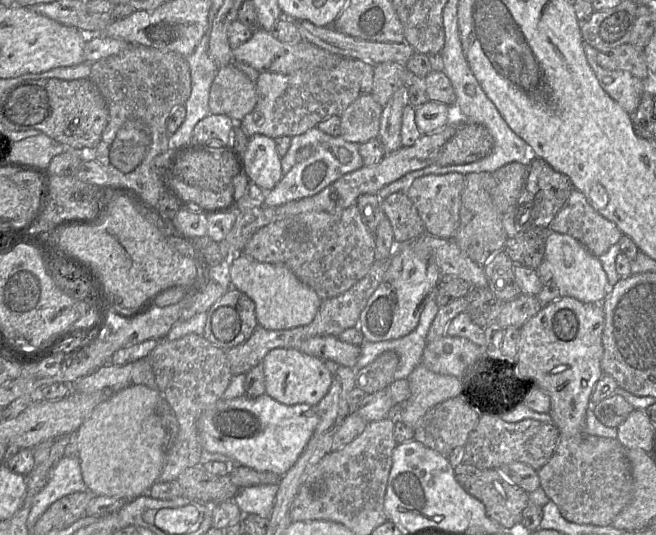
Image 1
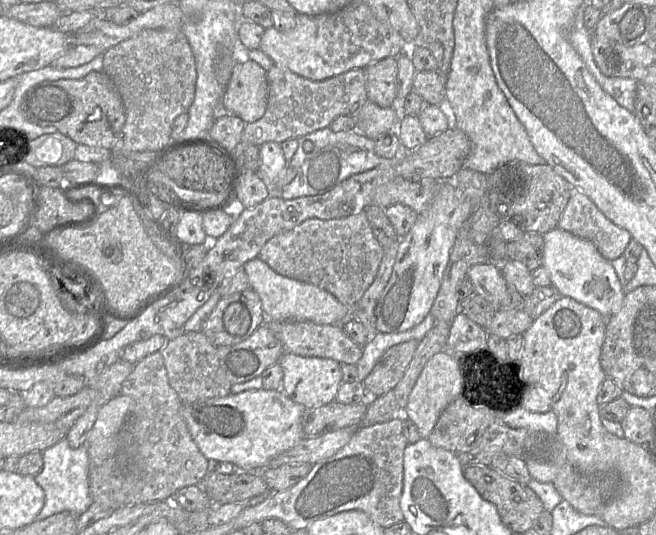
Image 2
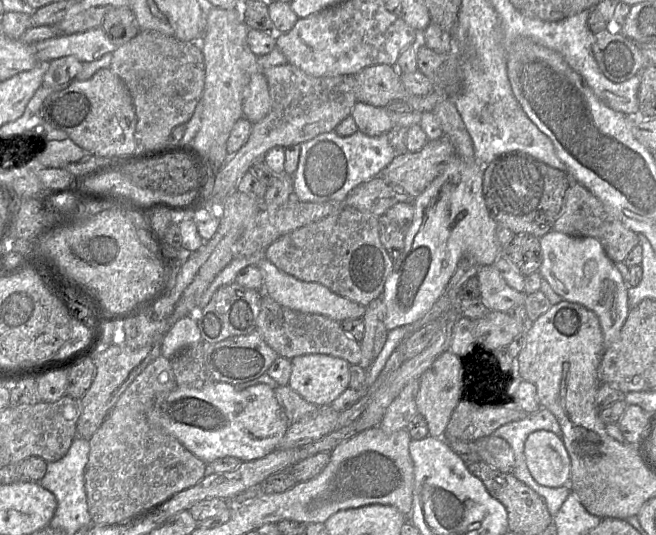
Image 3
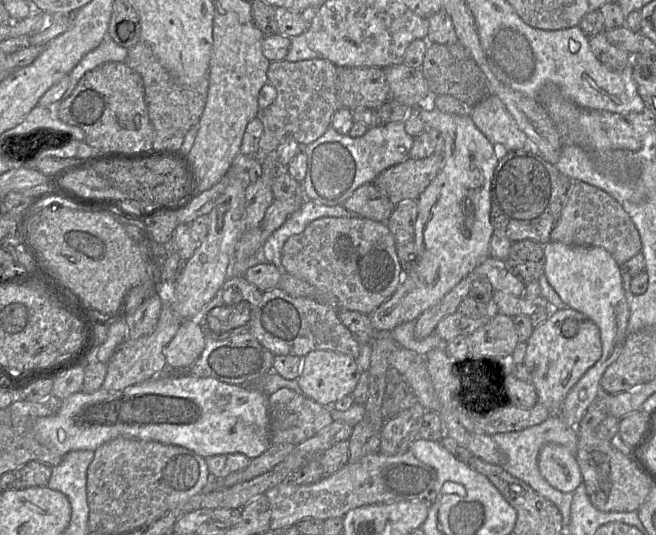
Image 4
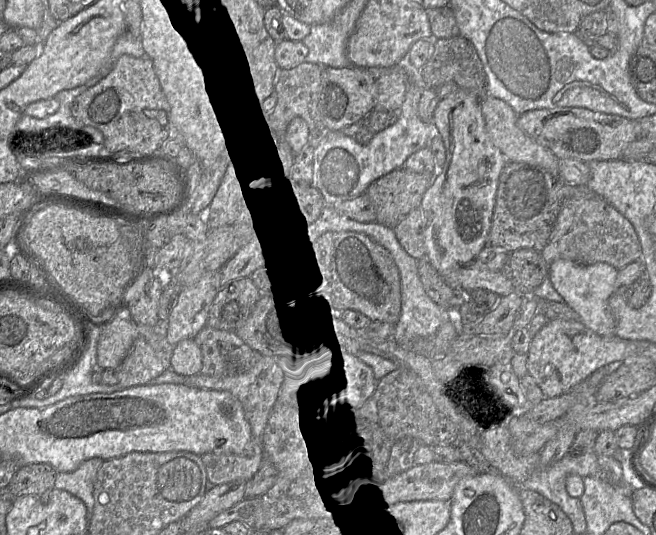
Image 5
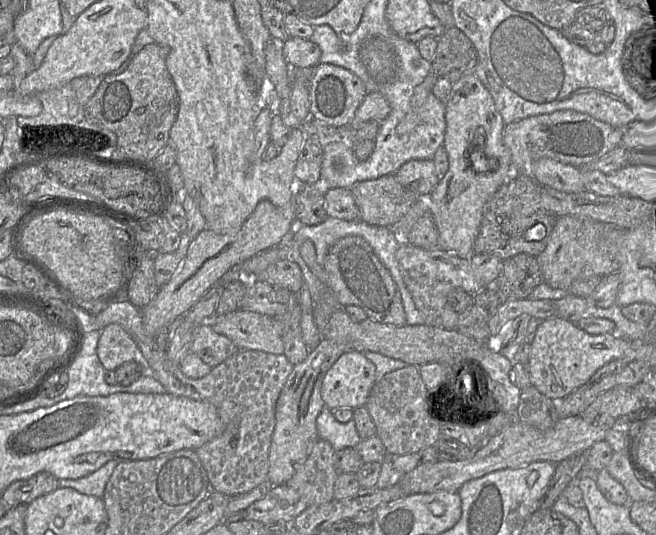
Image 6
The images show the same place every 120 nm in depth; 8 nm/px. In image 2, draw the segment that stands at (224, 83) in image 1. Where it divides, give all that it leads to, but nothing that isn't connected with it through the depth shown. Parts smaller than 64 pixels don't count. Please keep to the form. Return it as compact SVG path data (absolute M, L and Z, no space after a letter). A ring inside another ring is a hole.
M251 60L237 63L221 99L225 112L239 117L246 124L262 118L267 107L266 74Z

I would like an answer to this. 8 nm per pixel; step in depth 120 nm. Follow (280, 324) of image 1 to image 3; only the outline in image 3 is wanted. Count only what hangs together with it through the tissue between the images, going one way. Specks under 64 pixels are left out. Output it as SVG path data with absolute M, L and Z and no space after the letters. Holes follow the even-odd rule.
M262 258L257 263L257 267L262 275L262 293L282 306L303 313L321 314L340 323L347 319L362 318L365 313L366 306L341 297L320 283L299 280L294 276L279 270L265 258Z

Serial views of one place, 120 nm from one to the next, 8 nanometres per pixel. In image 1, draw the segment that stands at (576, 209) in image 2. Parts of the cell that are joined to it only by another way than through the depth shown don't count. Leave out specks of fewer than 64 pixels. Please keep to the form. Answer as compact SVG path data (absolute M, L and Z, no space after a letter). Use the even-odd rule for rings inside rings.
M573 189L567 203L551 222L549 231L571 236L598 258L623 236L616 224L597 213L577 189Z

